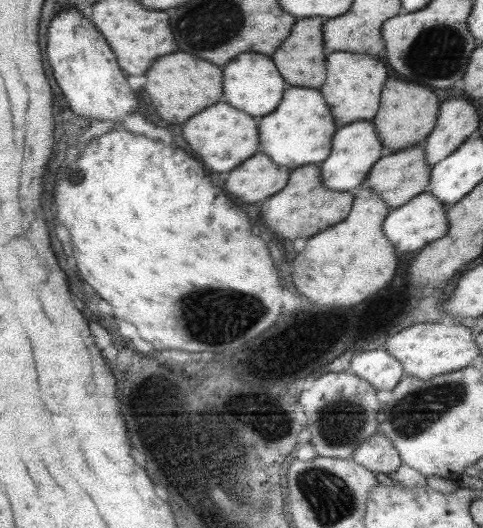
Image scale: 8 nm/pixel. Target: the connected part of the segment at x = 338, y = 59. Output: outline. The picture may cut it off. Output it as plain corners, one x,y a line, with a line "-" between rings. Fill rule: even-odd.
328,51
328,79
326,85
322,85
322,95
326,103
332,109
337,128
342,125
354,123
358,119
374,119
374,115
380,109
380,93
384,89
384,83
388,79
386,65
374,56
358,55
358,53
340,53

